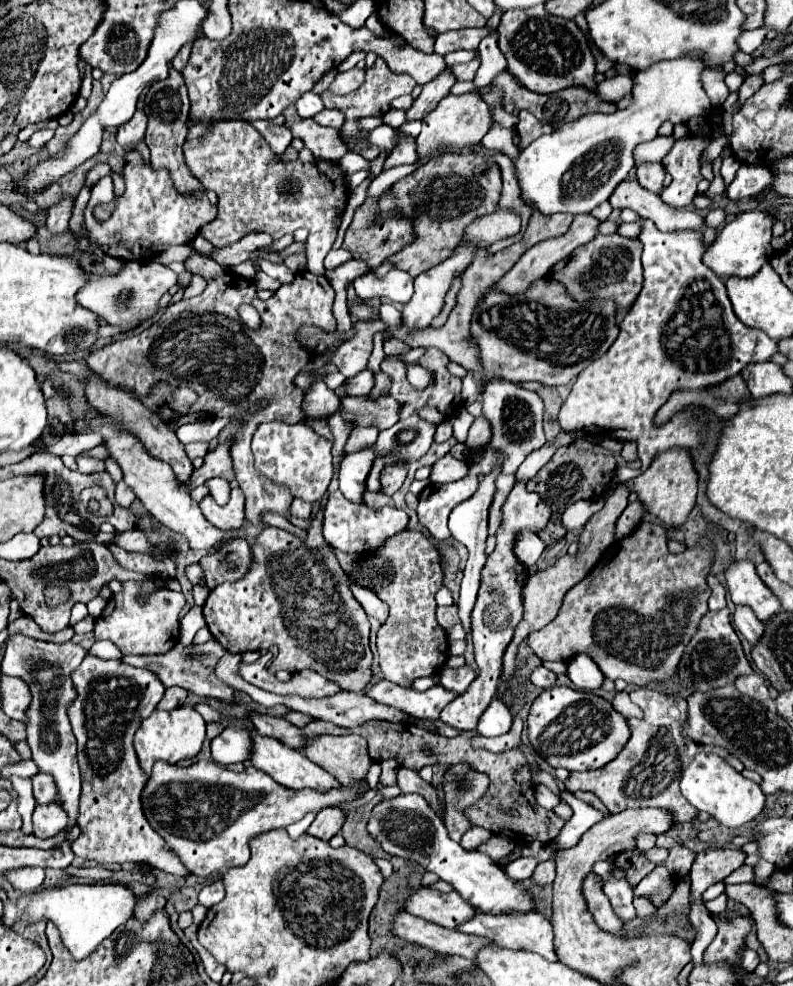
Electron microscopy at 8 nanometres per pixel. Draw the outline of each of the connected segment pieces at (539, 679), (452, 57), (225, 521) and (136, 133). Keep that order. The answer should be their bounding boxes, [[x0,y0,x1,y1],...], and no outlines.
[[528,667,556,689],[444,51,478,65],[200,489,244,531],[118,111,146,147]]

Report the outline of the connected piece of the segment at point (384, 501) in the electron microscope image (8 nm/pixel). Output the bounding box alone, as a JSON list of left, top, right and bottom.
[364,491,392,509]

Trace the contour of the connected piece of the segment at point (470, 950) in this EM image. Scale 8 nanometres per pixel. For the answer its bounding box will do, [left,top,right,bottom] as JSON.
[394,911,492,965]

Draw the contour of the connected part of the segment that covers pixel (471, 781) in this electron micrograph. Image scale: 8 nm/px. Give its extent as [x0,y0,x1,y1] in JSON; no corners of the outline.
[444,765,488,843]

